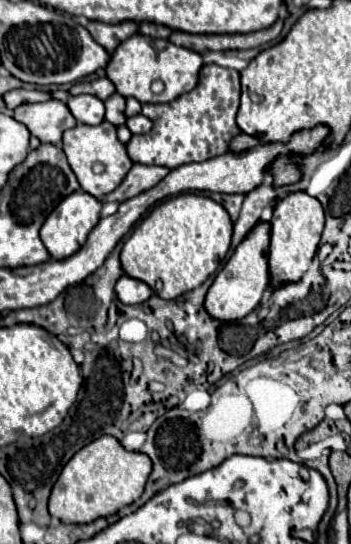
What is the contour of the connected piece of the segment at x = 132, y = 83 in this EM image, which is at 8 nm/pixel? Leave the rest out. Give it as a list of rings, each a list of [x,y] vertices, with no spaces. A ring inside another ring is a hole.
[[[135,33],[127,41],[123,41],[117,51],[111,53],[111,61],[107,65],[107,75],[113,81],[117,93],[123,97],[133,97],[139,103],[169,103],[183,93],[191,91],[199,83],[199,71],[203,67],[203,57],[197,51],[177,47],[167,39],[153,39],[141,33]],[[153,81],[163,81],[165,89],[161,95],[151,91]]]

